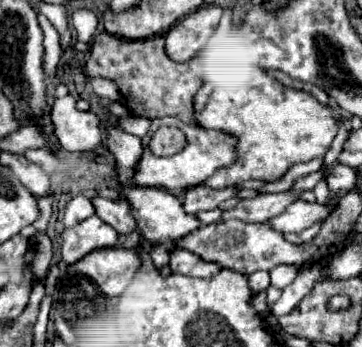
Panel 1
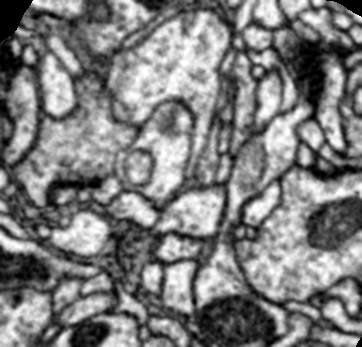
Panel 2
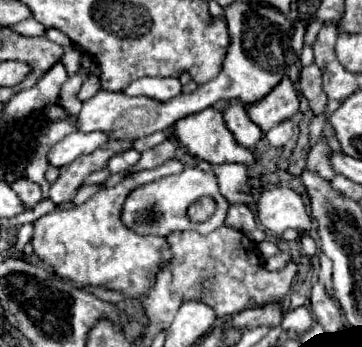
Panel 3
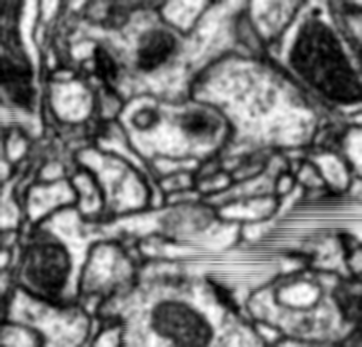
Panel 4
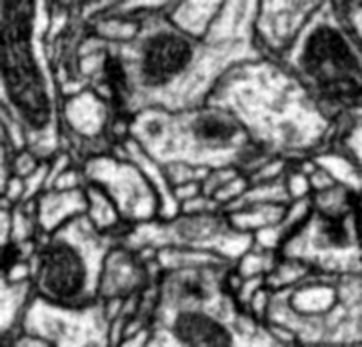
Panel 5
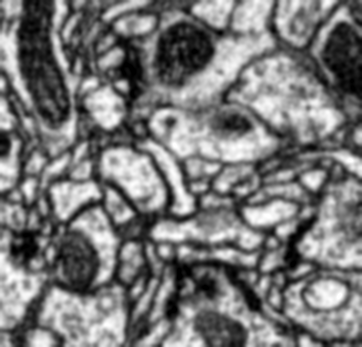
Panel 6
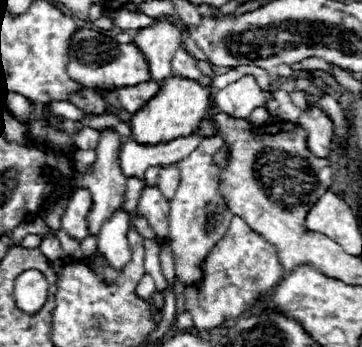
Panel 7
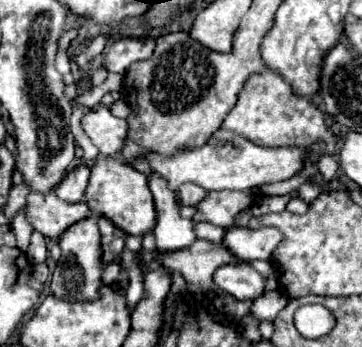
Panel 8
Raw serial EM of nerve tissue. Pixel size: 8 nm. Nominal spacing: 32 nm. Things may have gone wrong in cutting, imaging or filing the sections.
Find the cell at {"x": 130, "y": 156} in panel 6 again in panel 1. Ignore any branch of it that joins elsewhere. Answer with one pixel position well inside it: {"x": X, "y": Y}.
{"x": 160, "y": 217}

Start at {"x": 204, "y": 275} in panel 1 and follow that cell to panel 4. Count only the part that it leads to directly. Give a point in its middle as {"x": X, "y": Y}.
{"x": 155, "y": 248}

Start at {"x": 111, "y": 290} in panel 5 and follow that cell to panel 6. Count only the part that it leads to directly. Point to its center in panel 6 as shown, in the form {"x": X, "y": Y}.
{"x": 132, "y": 254}

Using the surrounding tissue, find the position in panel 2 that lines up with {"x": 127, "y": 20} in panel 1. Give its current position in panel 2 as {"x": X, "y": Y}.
{"x": 13, "y": 140}

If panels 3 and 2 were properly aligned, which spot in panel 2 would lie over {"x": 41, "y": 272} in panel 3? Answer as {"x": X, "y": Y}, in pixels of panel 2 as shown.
{"x": 189, "y": 3}

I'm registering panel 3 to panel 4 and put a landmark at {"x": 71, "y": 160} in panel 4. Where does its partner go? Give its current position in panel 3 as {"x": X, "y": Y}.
{"x": 265, "y": 150}

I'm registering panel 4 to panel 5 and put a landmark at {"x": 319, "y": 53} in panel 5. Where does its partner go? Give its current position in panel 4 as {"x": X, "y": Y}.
{"x": 309, "y": 51}

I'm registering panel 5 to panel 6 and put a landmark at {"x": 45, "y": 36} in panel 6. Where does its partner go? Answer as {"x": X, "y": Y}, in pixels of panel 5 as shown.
{"x": 26, "y": 43}

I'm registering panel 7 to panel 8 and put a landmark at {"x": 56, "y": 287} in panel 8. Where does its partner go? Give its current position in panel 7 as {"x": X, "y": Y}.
{"x": 88, "y": 35}

